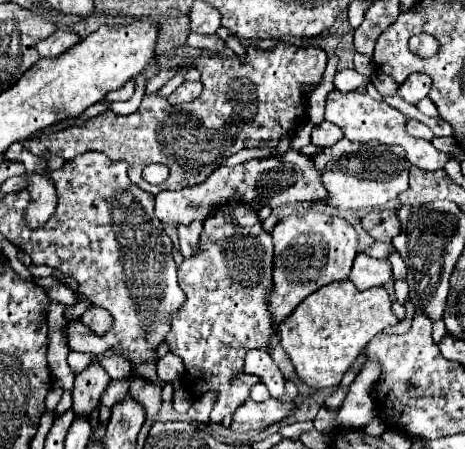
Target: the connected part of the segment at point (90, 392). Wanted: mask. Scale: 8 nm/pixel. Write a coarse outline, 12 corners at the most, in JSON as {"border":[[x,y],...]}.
{"border":[[92,363],[76,375],[72,411],[90,417],[110,385],[108,373]]}

